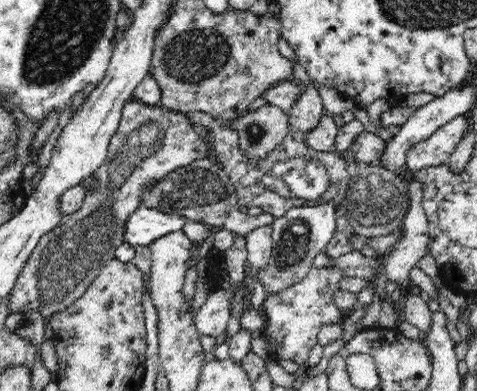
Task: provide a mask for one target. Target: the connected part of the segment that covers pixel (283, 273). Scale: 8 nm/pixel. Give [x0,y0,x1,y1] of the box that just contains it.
[257,202,335,296]

